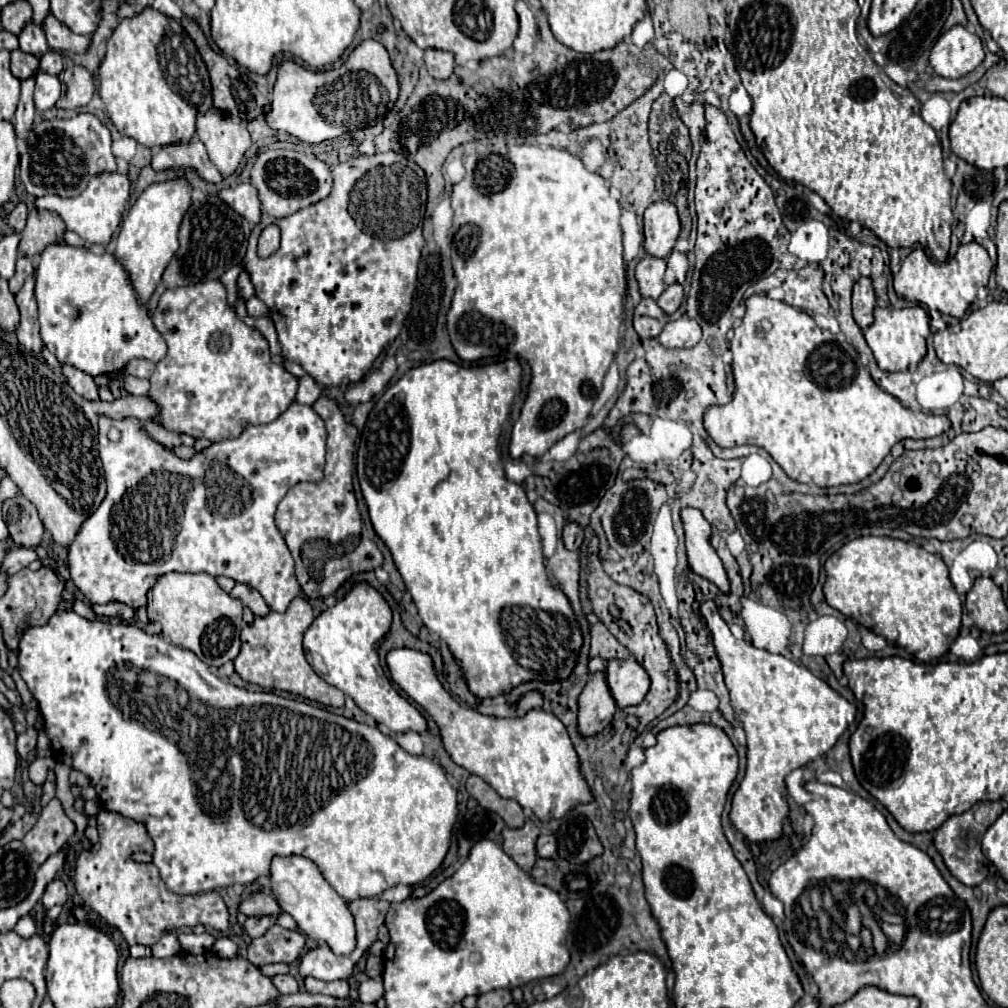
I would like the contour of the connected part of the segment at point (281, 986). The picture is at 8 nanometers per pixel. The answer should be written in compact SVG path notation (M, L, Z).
M275 974L271 978L271 982L281 994L295 994L297 992L297 980L291 974Z

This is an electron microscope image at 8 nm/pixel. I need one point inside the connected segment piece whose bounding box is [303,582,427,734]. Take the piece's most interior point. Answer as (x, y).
(341, 645)

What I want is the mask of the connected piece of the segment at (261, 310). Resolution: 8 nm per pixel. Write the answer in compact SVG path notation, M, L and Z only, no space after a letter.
M253 296L253 298L247 300L247 312L249 312L249 316L253 316L253 318L261 318L261 316L267 314L267 306L265 306L257 296Z

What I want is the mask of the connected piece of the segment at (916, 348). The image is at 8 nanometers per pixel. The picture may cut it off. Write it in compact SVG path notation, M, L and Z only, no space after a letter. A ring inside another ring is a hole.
M909 306L909 308L879 307L874 309L874 322L863 330L865 340L869 344L869 348L873 350L873 356L879 364L881 370L887 372L901 372L907 370L909 364L917 364L927 348L925 348L925 340L929 336L929 316L921 306Z

